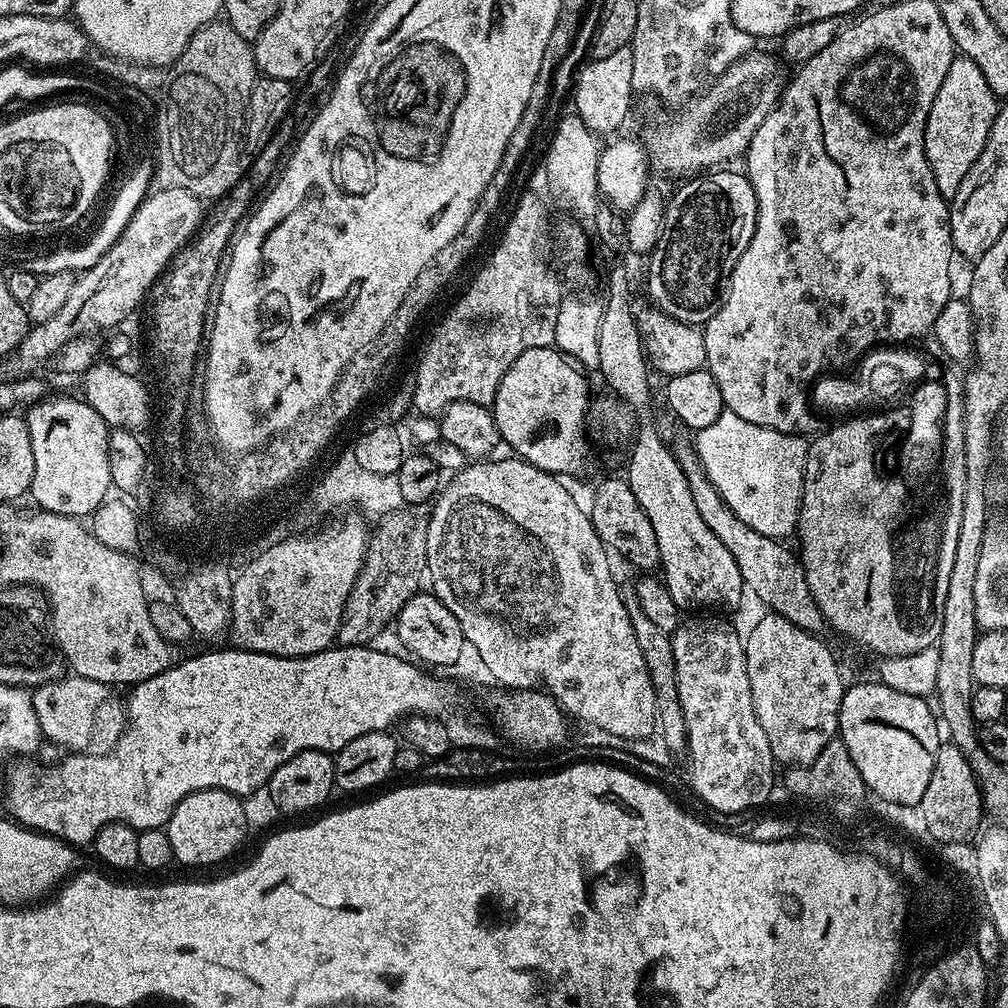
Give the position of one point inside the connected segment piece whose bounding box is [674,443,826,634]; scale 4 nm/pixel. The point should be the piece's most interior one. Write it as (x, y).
(770, 570)

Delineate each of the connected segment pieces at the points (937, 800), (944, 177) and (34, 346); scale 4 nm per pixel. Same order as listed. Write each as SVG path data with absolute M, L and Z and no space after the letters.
M957 750L950 752L948 764L937 763L930 786L926 788L926 794L922 796L919 803L931 839L936 842L940 840L941 845L967 841L969 839L967 836L979 826L980 815L985 815L986 812L980 785L966 758Z
M953 59L950 70L946 70L946 78L942 78L942 86L938 86L938 94L934 94L934 106L930 106L926 134L924 135L926 158L930 162L934 182L938 182L938 190L945 198L956 195L966 178L966 174L982 154L997 111L998 98L990 90L990 86L986 86L986 78L982 78L982 70L978 70L978 66L974 66L972 60Z
M164 186L159 190L161 192L153 191L145 197L130 218L129 224L122 230L121 236L112 243L110 250L106 250L104 257L93 268L85 268L77 275L74 290L70 290L70 298L66 298L62 310L58 310L58 314L54 314L50 322L32 324L29 327L18 349L18 357L20 356L20 362L26 370L35 369L32 368L35 364L40 364L51 356L53 359L70 341L87 337L95 328L112 330L119 327L119 323L137 308L147 292L149 295L153 291L156 281L164 275L164 269L172 263L177 252L196 235L202 223L201 197L175 186Z

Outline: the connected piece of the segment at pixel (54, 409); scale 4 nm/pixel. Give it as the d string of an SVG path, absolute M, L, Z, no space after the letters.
M45 398L39 404L27 409L26 419L30 430L30 442L34 454L34 478L30 497L37 509L62 516L88 518L100 507L109 495L112 484L110 462L108 461L108 424L88 403L76 400L52 400Z

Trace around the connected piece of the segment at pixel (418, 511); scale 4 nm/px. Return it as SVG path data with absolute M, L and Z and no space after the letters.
M425 504L403 505L379 517L378 526L369 535L363 566L352 587L344 622L337 632L337 643L343 647L365 647L387 625L395 621L403 605L419 593L420 580L427 571L426 534L431 509Z

